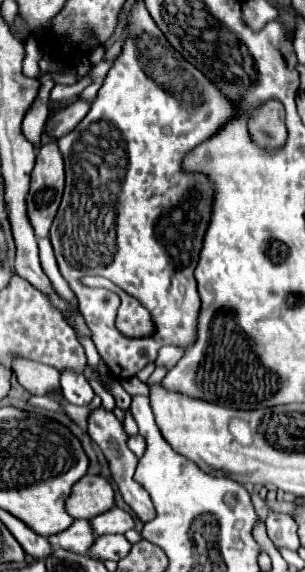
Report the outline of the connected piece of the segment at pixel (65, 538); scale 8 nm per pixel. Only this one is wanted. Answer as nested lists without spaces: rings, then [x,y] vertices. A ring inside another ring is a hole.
[[[75,520],[65,532],[47,538],[53,548],[63,548],[75,554],[87,554],[89,544],[95,540],[91,524],[87,520]]]

